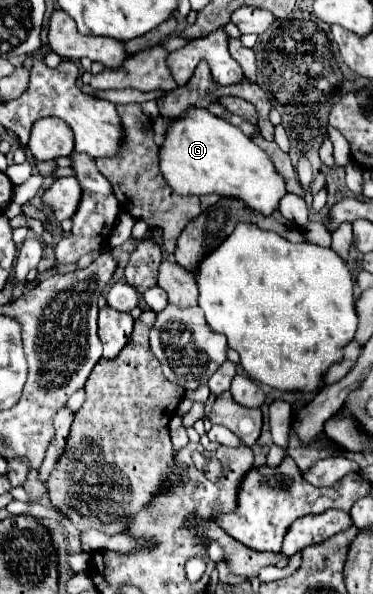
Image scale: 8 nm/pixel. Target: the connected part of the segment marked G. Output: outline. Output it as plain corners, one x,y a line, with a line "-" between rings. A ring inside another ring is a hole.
191,106
183,116
169,120
165,144
159,150
159,166
175,194
219,194
239,198
243,206
271,216
285,196
285,180
269,156
237,126
213,116
205,108

